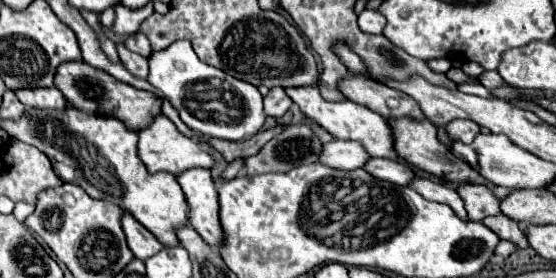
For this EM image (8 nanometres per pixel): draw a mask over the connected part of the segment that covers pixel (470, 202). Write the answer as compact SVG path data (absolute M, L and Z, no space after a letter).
M461 184L457 188L461 200L465 202L465 210L469 220L483 220L485 216L499 214L499 198L483 184Z

